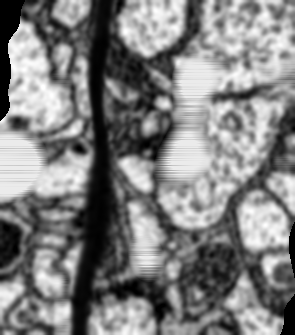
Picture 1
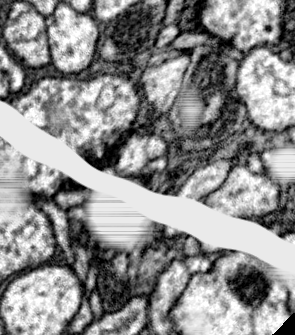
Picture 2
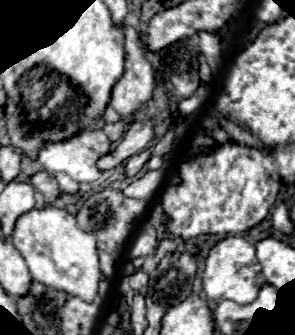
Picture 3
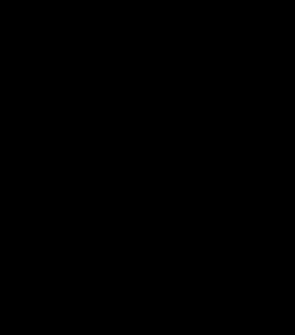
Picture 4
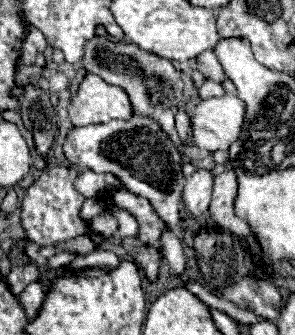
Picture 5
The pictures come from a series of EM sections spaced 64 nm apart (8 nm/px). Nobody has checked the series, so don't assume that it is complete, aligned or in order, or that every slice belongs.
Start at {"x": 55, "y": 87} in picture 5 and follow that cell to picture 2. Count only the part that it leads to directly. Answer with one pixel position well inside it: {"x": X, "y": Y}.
{"x": 169, "y": 35}

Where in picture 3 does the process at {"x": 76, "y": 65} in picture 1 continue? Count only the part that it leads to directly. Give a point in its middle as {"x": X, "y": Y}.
{"x": 131, "y": 91}

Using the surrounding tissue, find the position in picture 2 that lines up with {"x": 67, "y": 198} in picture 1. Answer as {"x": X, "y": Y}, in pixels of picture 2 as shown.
{"x": 264, "y": 179}

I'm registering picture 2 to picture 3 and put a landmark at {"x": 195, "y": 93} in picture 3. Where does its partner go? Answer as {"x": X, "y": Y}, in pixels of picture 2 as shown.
{"x": 111, "y": 260}

